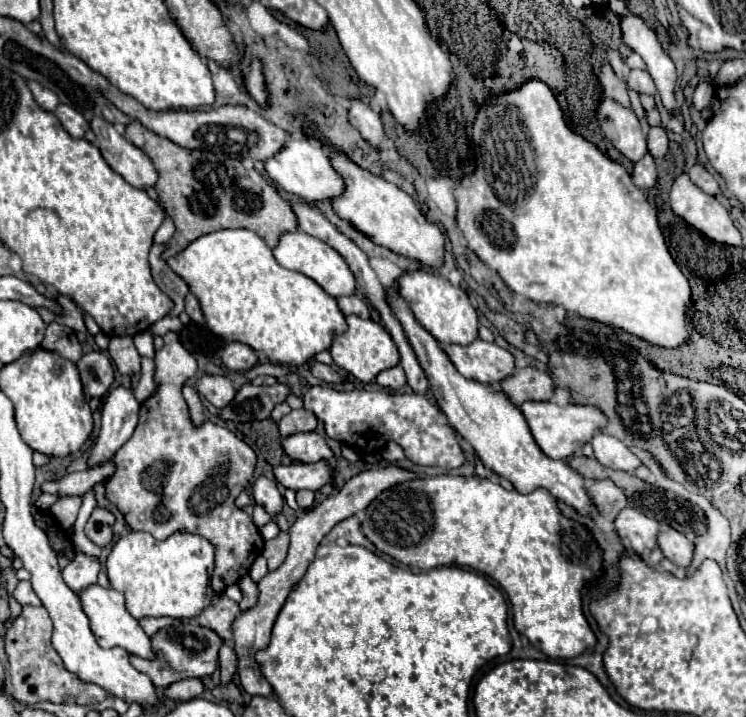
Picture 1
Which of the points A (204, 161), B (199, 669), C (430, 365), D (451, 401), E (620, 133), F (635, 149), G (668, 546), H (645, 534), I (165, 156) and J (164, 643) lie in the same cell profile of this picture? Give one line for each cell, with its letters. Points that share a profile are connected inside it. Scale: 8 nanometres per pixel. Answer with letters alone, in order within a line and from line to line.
A I
B J
C D
E F
G
H

